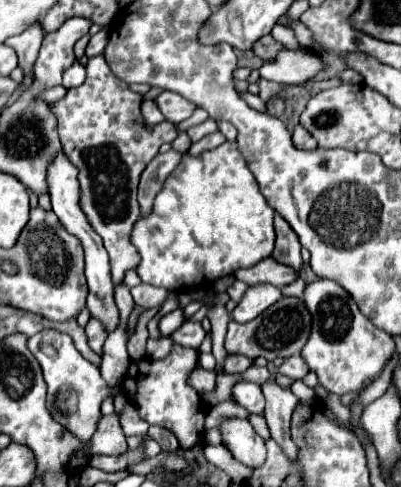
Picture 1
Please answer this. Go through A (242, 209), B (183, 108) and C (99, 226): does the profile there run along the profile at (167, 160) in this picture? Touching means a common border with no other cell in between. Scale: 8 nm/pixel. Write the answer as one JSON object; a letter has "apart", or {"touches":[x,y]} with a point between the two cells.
{"A":{"touches":[162,186]},"B":"apart","C":{"touches":[138,184]}}

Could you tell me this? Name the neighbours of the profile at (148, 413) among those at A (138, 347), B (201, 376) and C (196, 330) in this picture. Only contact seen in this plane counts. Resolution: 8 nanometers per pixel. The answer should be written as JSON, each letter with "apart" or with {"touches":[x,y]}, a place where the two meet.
{"A":{"touches":[138,360]},"B":{"touches":[189,383]},"C":{"touches":[185,346]}}

